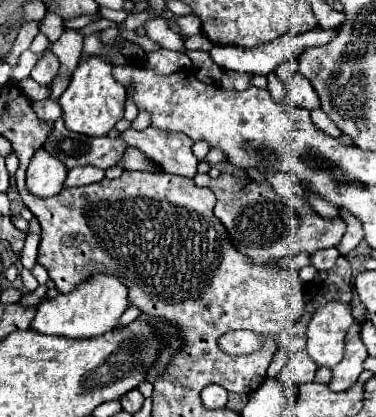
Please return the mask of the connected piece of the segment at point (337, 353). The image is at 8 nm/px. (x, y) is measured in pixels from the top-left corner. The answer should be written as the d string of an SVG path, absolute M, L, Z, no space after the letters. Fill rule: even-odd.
M329 302L319 308L307 326L307 352L317 366L333 368L345 354L345 334L353 324L351 306Z

